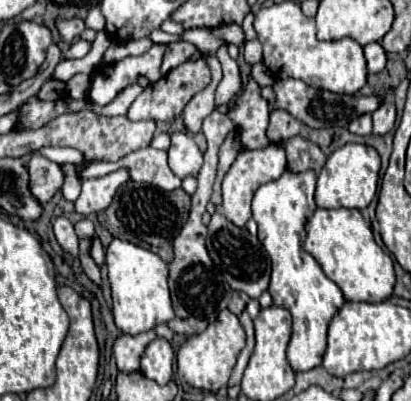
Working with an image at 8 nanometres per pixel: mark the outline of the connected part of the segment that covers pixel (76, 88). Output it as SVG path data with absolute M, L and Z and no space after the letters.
M76 74L66 83L66 93L70 98L87 98L91 84L91 76Z

